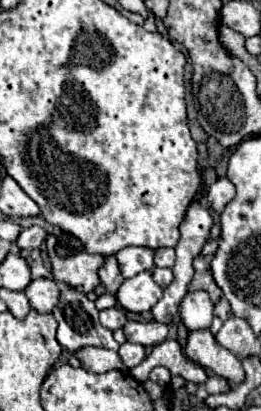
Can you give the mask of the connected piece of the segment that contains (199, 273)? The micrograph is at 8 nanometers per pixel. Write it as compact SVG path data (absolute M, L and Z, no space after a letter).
M198 256L194 258L194 278L188 284L188 290L206 290L210 294L210 300L216 304L222 296L222 290L216 286L212 274L210 274L210 260L212 256Z

